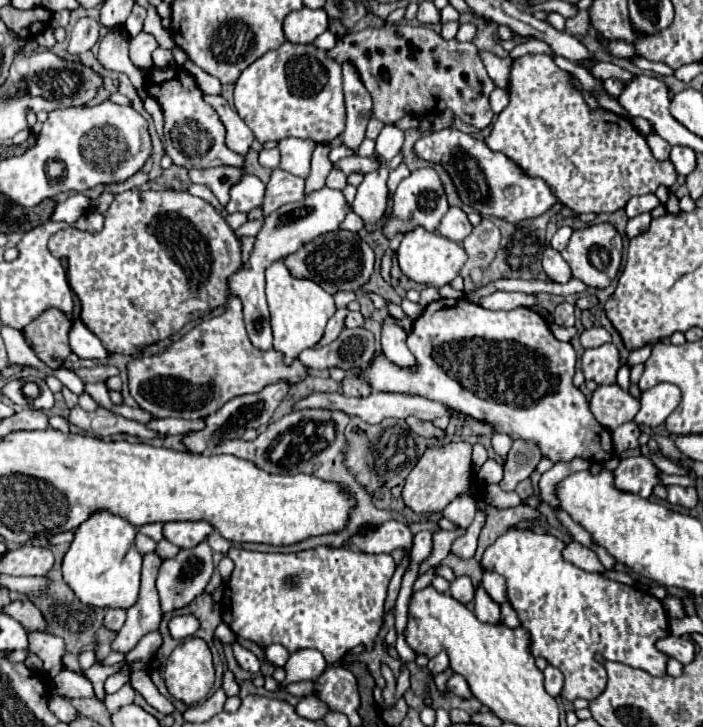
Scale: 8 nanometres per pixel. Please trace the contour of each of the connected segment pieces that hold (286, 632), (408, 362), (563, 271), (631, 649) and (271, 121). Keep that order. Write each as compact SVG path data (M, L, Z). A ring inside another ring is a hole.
M318 546L290 554L266 554L250 552L242 548L230 548L228 558L234 562L234 572L224 586L220 602L222 620L232 632L244 640L256 642L260 648L282 644L290 654L306 648L316 648L326 654L326 662L340 660L350 648L362 644L372 650L382 626L386 588L394 574L394 560L390 554L362 554L350 548Z
M392 316L382 322L382 352L398 366L414 366L414 356L406 346L406 330Z
M546 248L544 252L544 258L542 258L542 266L544 266L544 272L550 280L554 282L560 282L560 284L566 284L572 274L570 274L570 266L566 264L566 260L560 256L560 252L556 252L554 248Z
M512 528L502 534L492 546L486 548L482 556L482 566L498 572L506 578L508 600L518 612L522 628L530 634L530 654L544 656L548 664L564 674L562 698L576 700L598 698L606 688L606 668L598 660L618 660L626 666L640 668L652 676L666 674L668 656L656 650L654 642L668 634L668 616L662 602L650 594L644 594L632 586L604 578L602 574L586 572L562 558L564 542L552 534L536 534L530 528Z
M284 42L278 50L264 54L240 74L234 90L234 106L262 144L288 136L330 144L344 132L346 118L340 66L326 56L326 50L312 44ZM294 72L298 72L298 80L294 80Z

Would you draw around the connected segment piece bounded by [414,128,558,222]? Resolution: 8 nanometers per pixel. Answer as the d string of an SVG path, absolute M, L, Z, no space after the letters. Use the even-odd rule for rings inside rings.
M444 128L440 132L426 134L414 144L414 148L420 158L428 162L442 162L442 166L450 172L462 202L482 216L496 216L506 222L518 222L540 216L554 202L558 202L540 178L528 178L510 158L502 156L500 152L492 152L482 140L474 140L460 130Z

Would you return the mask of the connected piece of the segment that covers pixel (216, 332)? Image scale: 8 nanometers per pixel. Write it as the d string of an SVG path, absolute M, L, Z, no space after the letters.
M230 300L230 306L222 316L202 320L164 352L128 362L130 396L142 410L150 412L154 418L198 420L216 412L226 400L258 392L258 388L264 388L274 380L290 380L296 384L306 378L306 366L300 360L286 364L282 352L274 348L258 350L250 344L238 302L240 300Z

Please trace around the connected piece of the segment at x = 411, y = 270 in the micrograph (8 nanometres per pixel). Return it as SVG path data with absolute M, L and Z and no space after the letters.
M416 226L414 230L404 234L396 254L398 254L400 270L410 280L422 282L422 284L428 284L428 286L450 284L456 278L456 274L460 272L460 268L464 266L464 262L466 262L466 252L458 242L452 242L452 240L440 236L438 232L430 232L430 230L422 228L422 226Z

